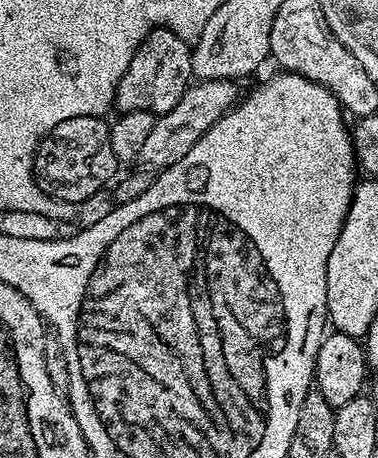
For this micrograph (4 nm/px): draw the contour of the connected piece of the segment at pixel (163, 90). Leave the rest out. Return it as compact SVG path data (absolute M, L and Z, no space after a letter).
M159 28L150 31L150 35L138 45L138 51L132 56L128 72L120 76L114 106L123 114L148 112L157 116L172 112L172 108L180 104L180 96L184 96L186 89L192 85L191 47L191 43L171 30Z

